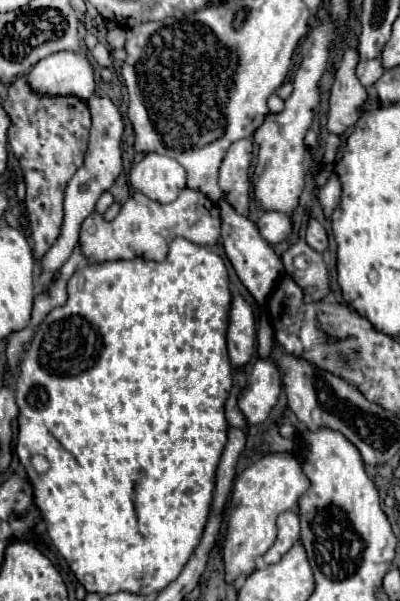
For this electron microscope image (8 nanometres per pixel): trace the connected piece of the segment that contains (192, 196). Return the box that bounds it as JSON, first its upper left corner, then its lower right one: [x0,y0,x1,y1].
[79,188,221,262]

